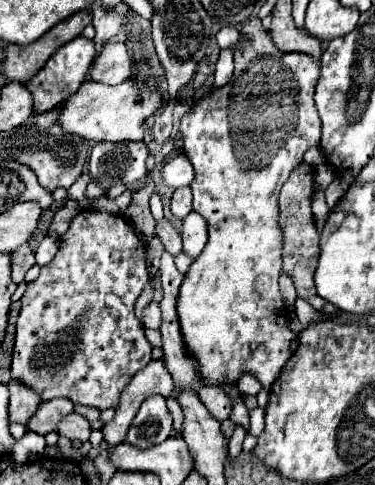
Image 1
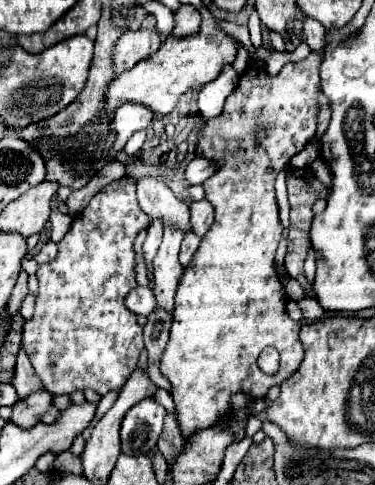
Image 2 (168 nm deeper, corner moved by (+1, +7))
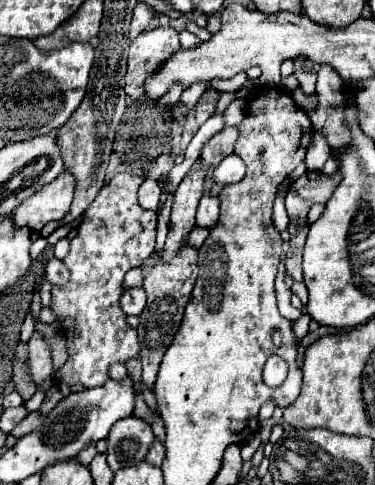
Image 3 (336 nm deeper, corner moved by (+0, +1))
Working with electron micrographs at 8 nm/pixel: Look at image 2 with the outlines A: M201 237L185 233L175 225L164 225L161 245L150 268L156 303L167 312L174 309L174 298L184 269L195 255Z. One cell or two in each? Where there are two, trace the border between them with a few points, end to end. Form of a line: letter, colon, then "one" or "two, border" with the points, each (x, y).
A: two, border (186, 233), (179, 247), (177, 257), (179, 263), (184, 268)

